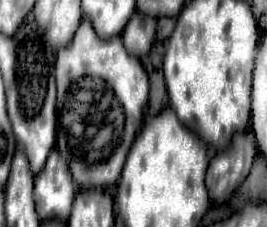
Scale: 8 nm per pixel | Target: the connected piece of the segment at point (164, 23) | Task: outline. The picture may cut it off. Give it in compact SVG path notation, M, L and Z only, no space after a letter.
M160 17L158 19L158 33L156 33L158 41L166 41L170 37L170 33L174 31L174 23L176 23L174 17Z

